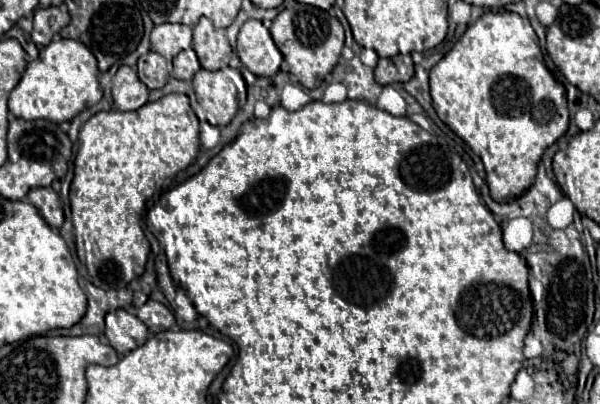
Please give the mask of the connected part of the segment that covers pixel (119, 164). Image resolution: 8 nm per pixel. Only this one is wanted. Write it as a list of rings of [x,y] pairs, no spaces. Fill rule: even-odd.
[[[167,94],[132,112],[97,112],[81,126],[75,176],[63,212],[74,226],[79,261],[87,264],[95,286],[119,290],[143,274],[151,248],[139,222],[147,200],[156,191],[155,180],[185,170],[197,154],[199,120],[185,94]]]

